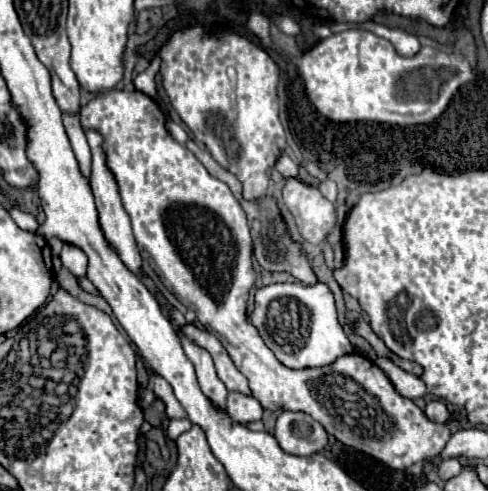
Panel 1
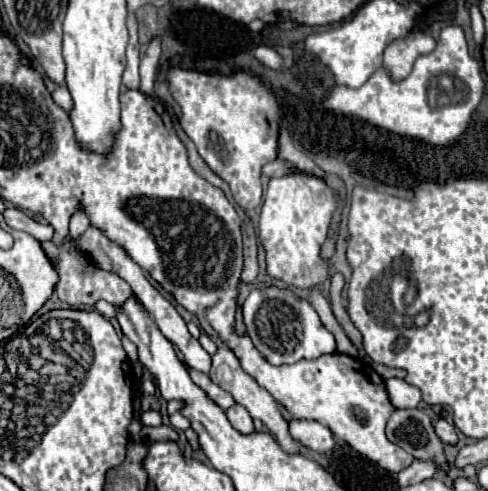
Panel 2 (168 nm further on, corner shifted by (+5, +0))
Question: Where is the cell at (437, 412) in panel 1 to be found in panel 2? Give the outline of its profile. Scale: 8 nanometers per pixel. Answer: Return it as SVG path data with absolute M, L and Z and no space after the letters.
M441 417L441 419L437 419L433 427L435 427L435 433L439 435L439 439L441 439L441 441L445 441L445 443L451 443L451 445L457 441L455 427L453 427L451 423L447 423L443 417Z

